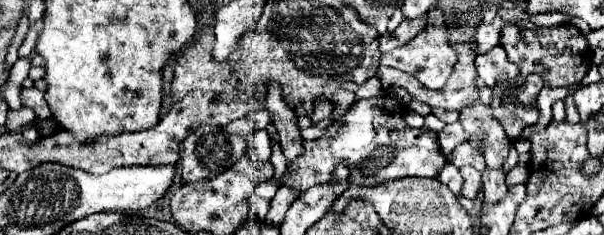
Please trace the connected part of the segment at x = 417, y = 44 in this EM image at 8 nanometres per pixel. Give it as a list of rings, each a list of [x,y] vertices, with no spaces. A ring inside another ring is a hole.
[[[427,19],[425,29],[409,43],[385,53],[381,57],[381,65],[391,65],[391,67],[401,69],[401,71],[413,75],[415,79],[419,79],[429,89],[441,89],[447,83],[449,75],[453,73],[453,67],[457,65],[457,53],[447,43],[445,31],[443,31],[443,27],[439,27],[439,21],[431,19],[431,23],[429,23],[429,19]]]

